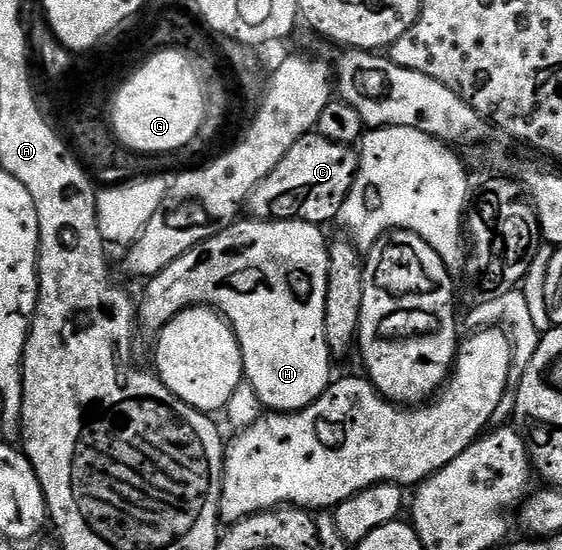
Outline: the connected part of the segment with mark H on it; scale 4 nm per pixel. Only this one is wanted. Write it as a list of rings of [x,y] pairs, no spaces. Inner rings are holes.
[[[237,220],[228,228],[223,229],[222,232],[215,233],[210,239],[203,241],[201,245],[196,245],[190,251],[186,251],[186,255],[174,259],[174,263],[170,263],[170,267],[166,267],[162,271],[158,271],[158,275],[147,278],[145,285],[148,286],[144,289],[144,298],[139,298],[138,301],[138,321],[143,328],[145,325],[152,332],[152,335],[156,335],[182,311],[192,308],[193,305],[206,305],[219,311],[236,333],[236,341],[240,345],[240,354],[244,360],[244,375],[247,384],[254,387],[261,406],[274,413],[297,413],[298,410],[310,407],[310,403],[318,400],[334,380],[334,374],[332,374],[334,358],[326,343],[326,287],[328,286],[328,247],[330,241],[329,238],[324,238],[325,230],[321,226],[311,225],[305,221],[244,220]]]

